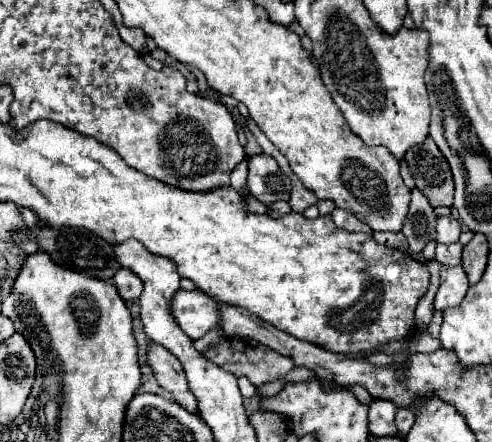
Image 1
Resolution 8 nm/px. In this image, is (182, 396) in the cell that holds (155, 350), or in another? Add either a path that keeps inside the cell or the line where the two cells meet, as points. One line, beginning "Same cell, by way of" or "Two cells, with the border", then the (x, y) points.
Same cell, by way of (176, 392)

